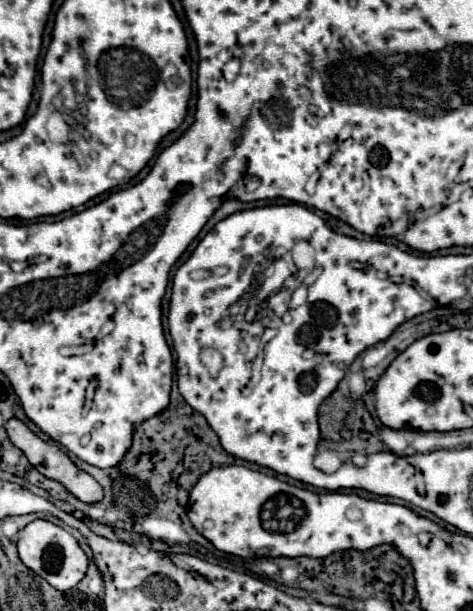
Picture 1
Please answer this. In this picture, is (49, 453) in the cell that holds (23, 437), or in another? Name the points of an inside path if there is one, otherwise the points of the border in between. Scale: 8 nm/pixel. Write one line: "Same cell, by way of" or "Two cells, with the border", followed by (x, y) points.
Same cell, by way of (37, 446)

